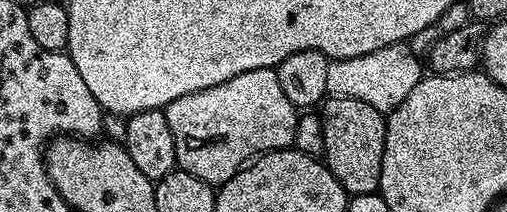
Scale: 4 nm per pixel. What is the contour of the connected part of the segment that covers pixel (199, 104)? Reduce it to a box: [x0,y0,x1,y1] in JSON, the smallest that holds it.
[163,68,299,187]

